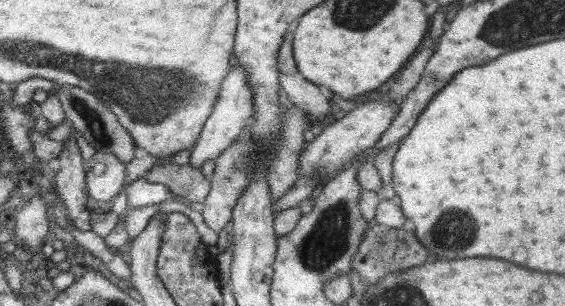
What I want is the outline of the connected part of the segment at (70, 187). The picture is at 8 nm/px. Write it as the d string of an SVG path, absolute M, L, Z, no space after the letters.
M75 130L73 131L73 134L69 136L69 139L66 142L63 142L64 150L60 153L59 161L55 165L56 176L54 181L56 184L55 188L57 188L57 196L63 200L62 204L66 207L66 211L68 211L68 217L70 217L72 225L74 225L76 229L80 229L82 232L87 232L91 230L91 210L88 208L89 202L87 201L87 194L85 193L86 165L84 164L74 135Z

